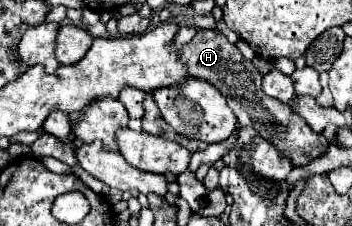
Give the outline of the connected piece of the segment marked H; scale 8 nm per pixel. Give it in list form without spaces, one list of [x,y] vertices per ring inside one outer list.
[[[199,29],[197,35],[181,49],[181,61],[187,65],[189,73],[197,79],[209,81],[213,87],[217,87],[225,97],[227,105],[233,109],[233,113],[239,119],[239,125],[251,125],[255,131],[273,143],[277,151],[281,151],[295,167],[307,165],[313,159],[327,153],[327,139],[323,135],[317,135],[311,131],[311,127],[295,115],[289,105],[279,103],[273,97],[267,97],[261,89],[261,75],[255,71],[253,63],[247,61],[239,49],[227,41],[227,37],[219,29]]]

